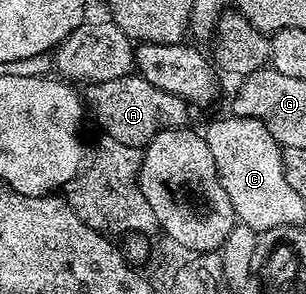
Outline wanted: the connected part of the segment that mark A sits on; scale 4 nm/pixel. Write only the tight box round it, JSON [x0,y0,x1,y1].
[82,73,193,149]

